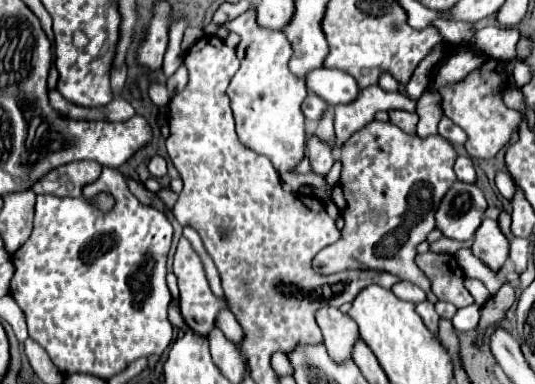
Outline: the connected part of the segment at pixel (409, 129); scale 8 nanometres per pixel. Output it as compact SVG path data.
M389 111L389 117L391 117L389 121L395 123L405 133L415 133L417 113L409 113L409 111Z

